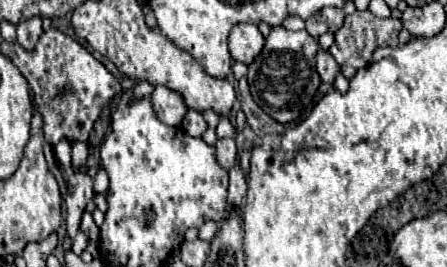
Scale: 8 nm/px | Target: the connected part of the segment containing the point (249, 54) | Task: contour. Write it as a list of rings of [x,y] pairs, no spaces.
[[[238,23],[230,31],[228,45],[234,61],[250,65],[264,47],[264,35],[254,23]]]

